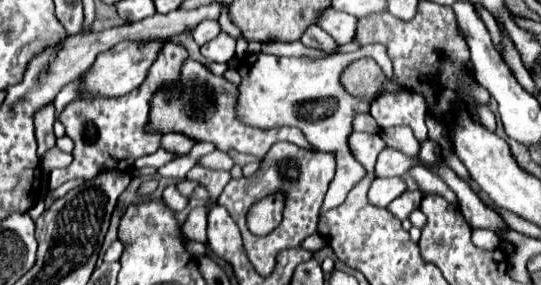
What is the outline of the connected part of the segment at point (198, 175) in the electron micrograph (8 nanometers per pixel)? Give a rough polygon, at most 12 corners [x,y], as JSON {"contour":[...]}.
{"contour":[[195,166],[187,178],[213,192],[213,200],[229,182],[229,172]]}

